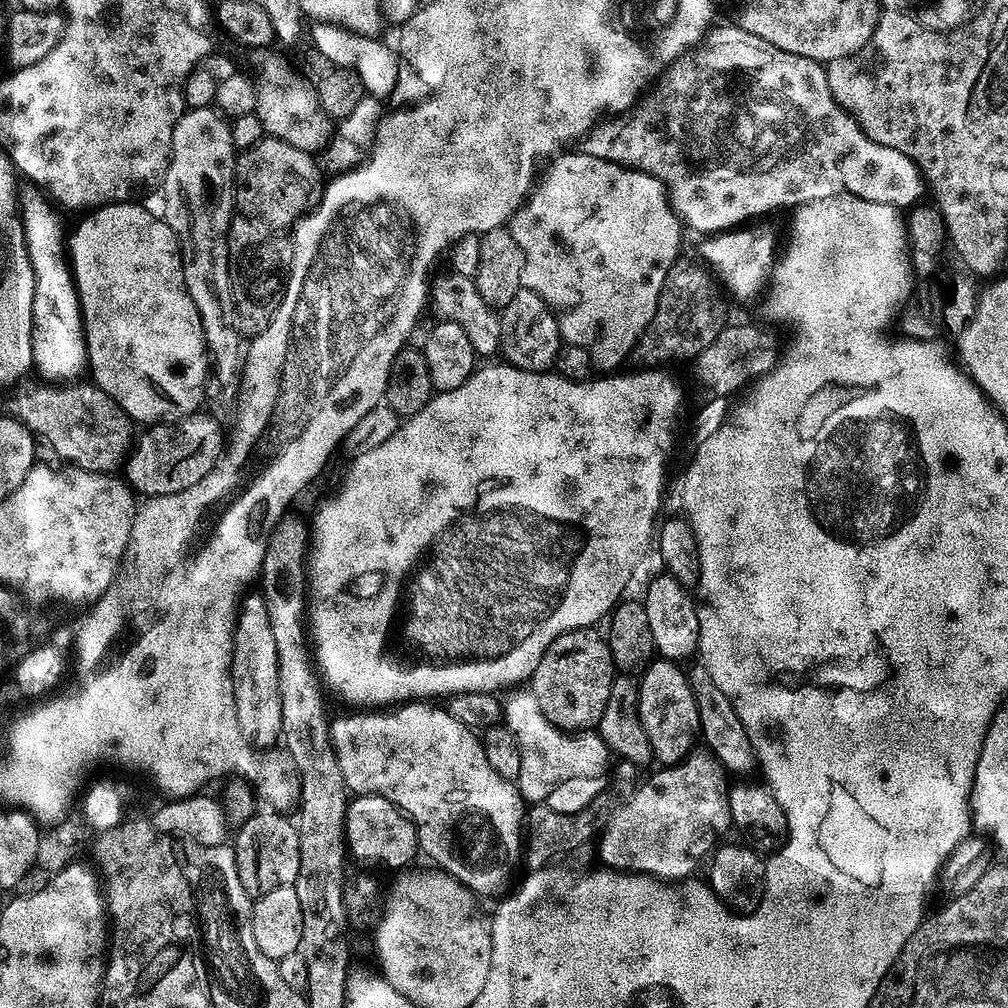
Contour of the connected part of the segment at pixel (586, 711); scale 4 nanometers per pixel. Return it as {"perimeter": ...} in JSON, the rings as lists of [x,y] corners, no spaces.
{"perimeter":[[[579,628],[550,642],[532,669],[530,691],[544,717],[555,728],[575,734],[595,729],[599,725],[602,710],[606,710],[606,702],[610,698],[613,679],[614,665],[607,639],[601,633],[599,636],[596,630]]]}

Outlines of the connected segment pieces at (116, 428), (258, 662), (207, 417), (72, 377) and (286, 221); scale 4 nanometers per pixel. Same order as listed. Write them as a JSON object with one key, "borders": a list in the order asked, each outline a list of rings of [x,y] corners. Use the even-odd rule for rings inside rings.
{"borders":[[[[75,383],[73,386],[44,386],[48,388],[32,388],[29,392],[20,392],[12,400],[11,415],[24,424],[32,432],[37,441],[46,443],[52,447],[56,456],[69,460],[72,468],[80,468],[83,472],[115,473],[116,467],[125,463],[130,449],[134,444],[134,421],[108,397],[104,391],[96,387],[95,383]]],[[[253,592],[241,599],[237,609],[229,647],[228,677],[230,696],[235,707],[263,707],[263,719],[253,725],[251,743],[255,749],[264,750],[273,747],[281,735],[281,698],[277,684],[277,646],[266,613],[265,598],[263,593]]],[[[197,410],[190,416],[184,416],[174,424],[154,424],[147,430],[139,433],[134,447],[126,460],[128,476],[126,480],[141,497],[165,496],[166,494],[178,494],[178,490],[186,490],[194,486],[194,482],[202,482],[206,474],[216,467],[216,461],[220,459],[226,447],[226,432],[220,429],[221,421],[217,417],[204,410]]],[[[28,196],[25,200],[23,197],[18,204],[18,224],[24,234],[29,266],[34,272],[32,368],[40,371],[48,382],[76,382],[86,372],[86,329],[78,289],[66,255],[66,228],[64,232],[56,217],[57,209],[40,196]]],[[[263,138],[253,148],[243,149],[234,160],[234,204],[252,220],[261,220],[268,228],[288,228],[308,208],[312,195],[322,188],[320,168],[313,157],[282,142],[271,138]]]]}

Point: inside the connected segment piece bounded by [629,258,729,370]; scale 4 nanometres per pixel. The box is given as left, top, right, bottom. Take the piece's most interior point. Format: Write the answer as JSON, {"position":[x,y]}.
{"position":[691,311]}

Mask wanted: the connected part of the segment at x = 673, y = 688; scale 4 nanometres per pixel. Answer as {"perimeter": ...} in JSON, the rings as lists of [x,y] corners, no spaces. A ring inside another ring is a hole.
{"perimeter":[[[656,658],[643,669],[638,680],[640,721],[646,730],[653,757],[657,761],[661,760],[659,763],[664,766],[680,763],[693,751],[700,730],[692,685],[686,672],[680,668],[683,667],[675,661]]]}

